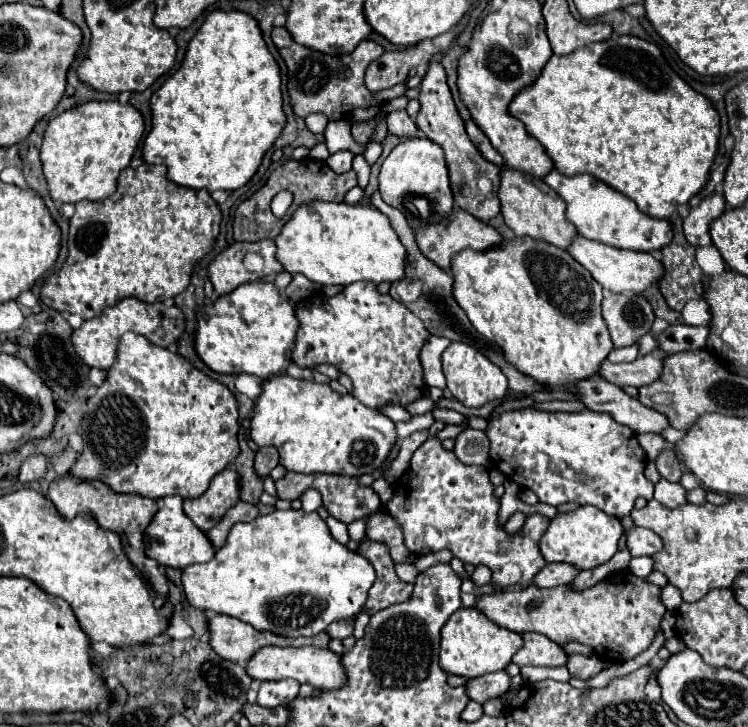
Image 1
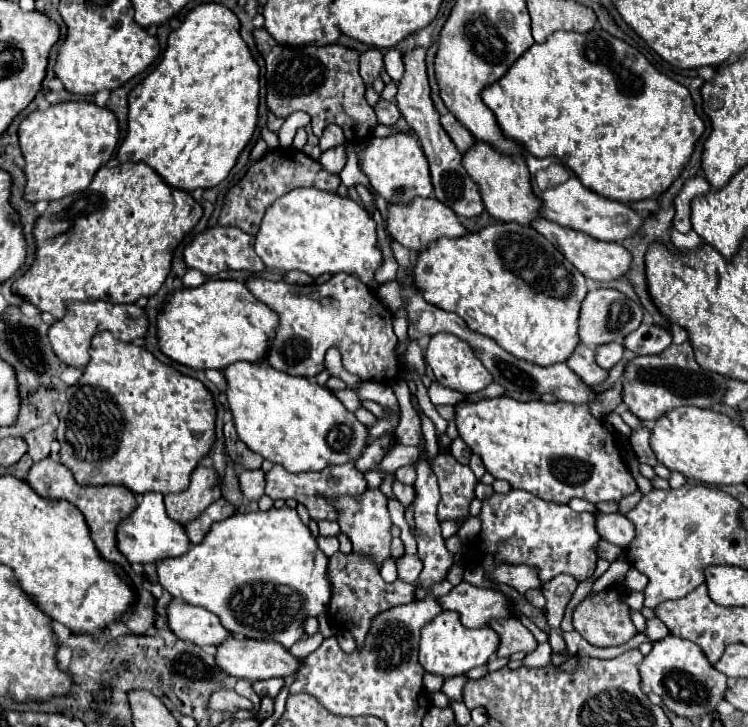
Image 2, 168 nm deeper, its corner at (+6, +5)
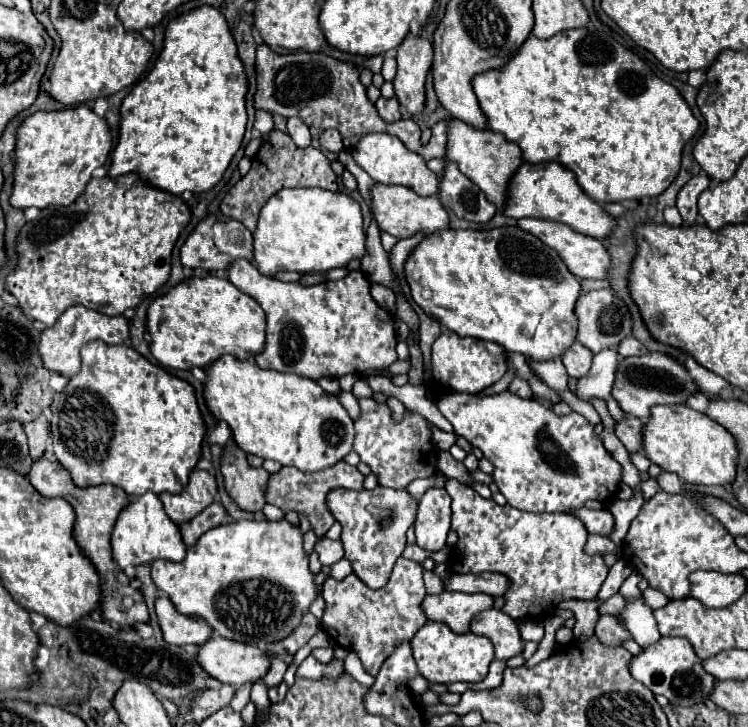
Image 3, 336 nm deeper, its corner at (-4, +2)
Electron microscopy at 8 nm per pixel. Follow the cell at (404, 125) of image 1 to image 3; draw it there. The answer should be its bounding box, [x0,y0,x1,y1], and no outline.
[375,98,401,122]

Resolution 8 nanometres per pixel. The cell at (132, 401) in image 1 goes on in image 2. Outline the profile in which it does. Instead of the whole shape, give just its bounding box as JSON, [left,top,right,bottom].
[57,331,215,495]

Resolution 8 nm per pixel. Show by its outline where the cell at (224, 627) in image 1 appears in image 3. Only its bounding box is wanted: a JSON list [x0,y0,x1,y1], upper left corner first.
[155,592,211,644]

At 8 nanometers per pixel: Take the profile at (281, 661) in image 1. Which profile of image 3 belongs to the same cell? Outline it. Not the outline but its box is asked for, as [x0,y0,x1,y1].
[195,636,271,686]

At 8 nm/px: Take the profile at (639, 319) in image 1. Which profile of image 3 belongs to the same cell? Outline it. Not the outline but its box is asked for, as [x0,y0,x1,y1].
[575,290,631,354]

